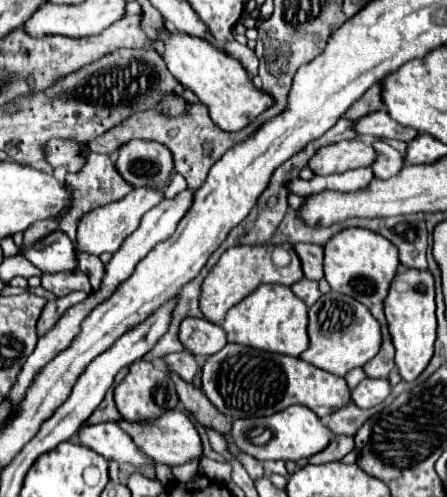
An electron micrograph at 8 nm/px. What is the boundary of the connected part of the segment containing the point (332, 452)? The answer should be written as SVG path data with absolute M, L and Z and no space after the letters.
M336 435L330 441L330 447L326 447L326 451L320 451L318 455L310 457L310 463L328 463L328 461L340 461L346 453L350 453L354 449L354 437L348 435Z

